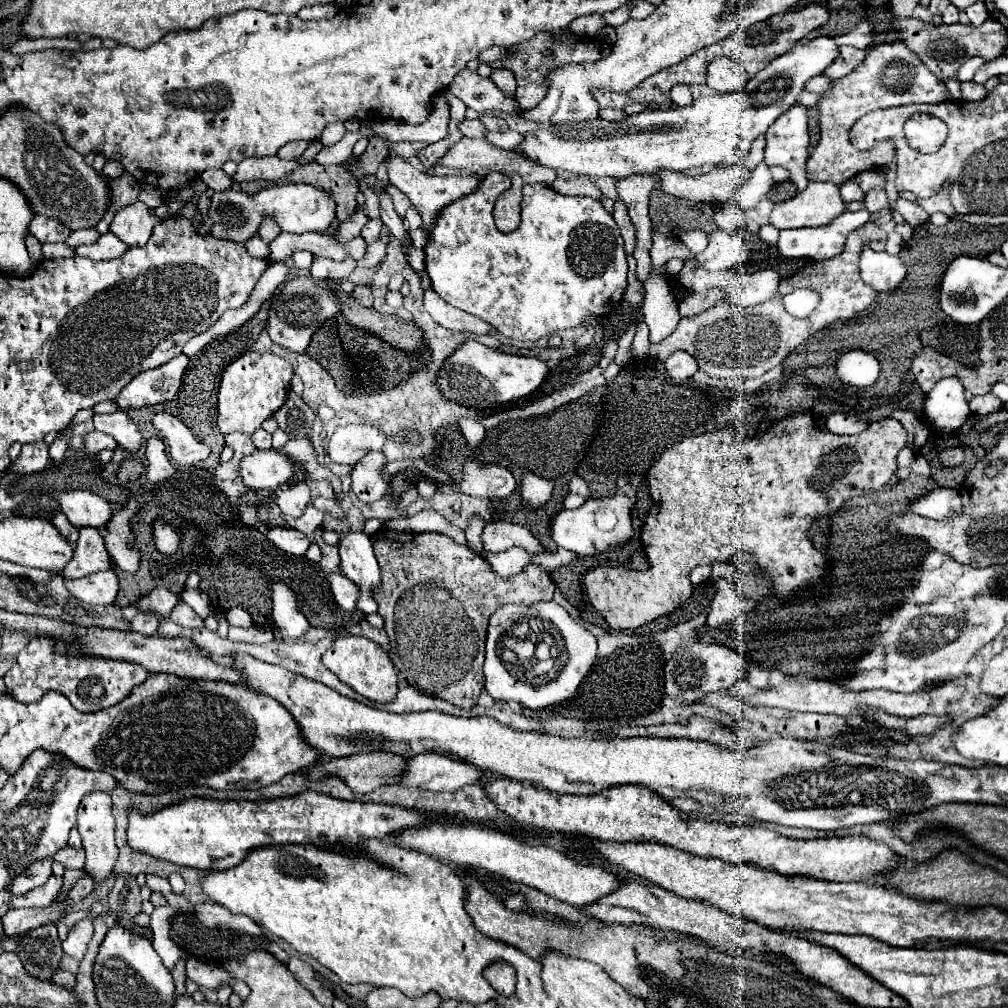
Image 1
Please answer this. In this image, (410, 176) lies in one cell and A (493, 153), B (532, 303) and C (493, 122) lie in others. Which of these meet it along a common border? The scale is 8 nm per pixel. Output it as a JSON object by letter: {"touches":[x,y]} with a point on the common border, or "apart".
{"A":{"touches":[477,174]},"B":{"touches":[453,202]},"C":"apart"}

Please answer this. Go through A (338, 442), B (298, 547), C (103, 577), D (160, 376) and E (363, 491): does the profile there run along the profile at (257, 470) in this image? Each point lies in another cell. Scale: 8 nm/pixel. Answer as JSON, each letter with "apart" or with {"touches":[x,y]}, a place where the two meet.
{"A":"apart","B":"apart","C":"apart","D":"apart","E":"apart"}

